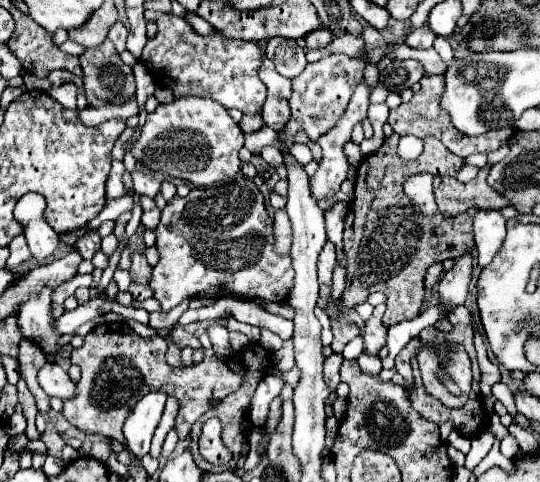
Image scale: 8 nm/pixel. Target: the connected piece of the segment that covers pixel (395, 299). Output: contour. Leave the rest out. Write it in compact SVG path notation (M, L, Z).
M393 133L385 137L383 145L377 153L363 159L357 167L355 179L355 197L345 217L345 231L343 231L343 255L347 259L345 265L345 291L339 303L339 317L331 319L337 329L332 328L333 341L331 348L335 353L342 353L345 345L359 335L357 325L350 324L343 313L353 311L357 305L365 303L373 291L383 291L387 295L387 311L383 323L387 327L397 325L401 321L409 321L419 315L419 305L423 301L423 277L425 271L445 259L463 257L473 253L475 243L471 237L471 221L477 209L469 209L457 217L423 217L413 211L409 199L403 193L403 183L407 177L417 175L421 171L429 171L433 175L455 175L455 171L463 165L463 159L453 155L445 145L435 137L425 137L423 153L413 159L405 161L397 155L397 141L399 137Z

